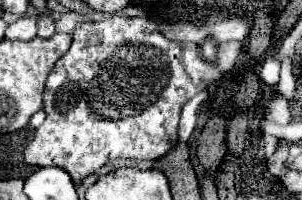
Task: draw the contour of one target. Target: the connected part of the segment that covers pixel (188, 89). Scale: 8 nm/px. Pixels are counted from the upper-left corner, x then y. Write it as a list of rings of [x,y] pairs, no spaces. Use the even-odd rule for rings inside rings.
[[[110,17],[100,23],[80,23],[74,29],[72,47],[56,61],[44,89],[46,121],[36,129],[34,139],[24,149],[24,161],[34,167],[60,167],[68,171],[74,183],[96,173],[114,159],[156,161],[178,143],[180,109],[196,93],[216,81],[222,71],[230,71],[240,53],[240,41],[222,43],[218,63],[204,63],[198,45],[166,39],[152,19]]]

